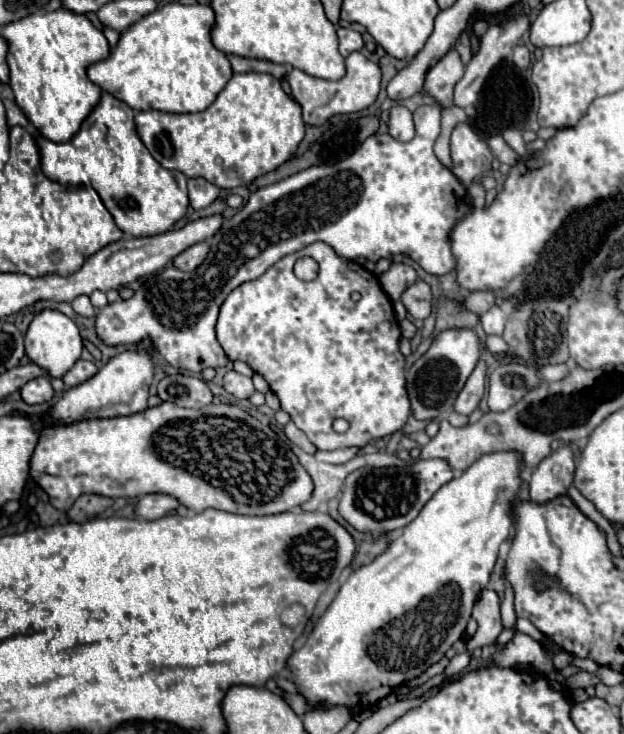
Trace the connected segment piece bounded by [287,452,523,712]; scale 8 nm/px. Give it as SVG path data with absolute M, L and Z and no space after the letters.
M517 452L483 456L459 478L447 482L377 560L351 572L335 600L317 620L305 646L295 650L287 660L291 682L311 708L329 710L347 706L351 712L363 710L389 696L397 686L423 674L463 638L471 608L493 572L499 544L511 532L511 504L519 492L521 468Z

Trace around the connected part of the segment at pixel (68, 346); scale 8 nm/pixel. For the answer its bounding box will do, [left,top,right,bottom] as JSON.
[25,308,83,378]

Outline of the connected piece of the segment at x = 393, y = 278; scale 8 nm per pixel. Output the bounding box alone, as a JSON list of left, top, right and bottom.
[379,262,417,302]

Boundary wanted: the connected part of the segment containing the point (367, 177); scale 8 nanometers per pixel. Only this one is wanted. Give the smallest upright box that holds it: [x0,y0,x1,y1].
[95,102,473,372]

